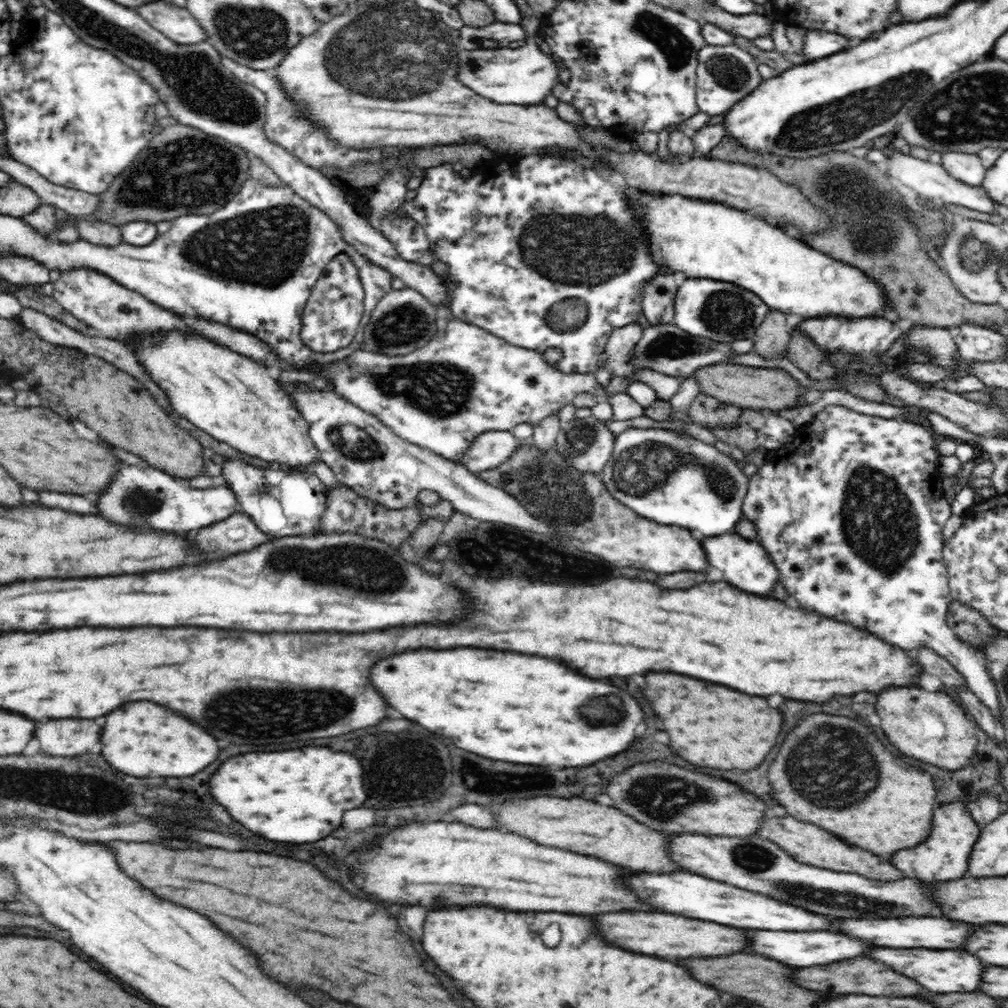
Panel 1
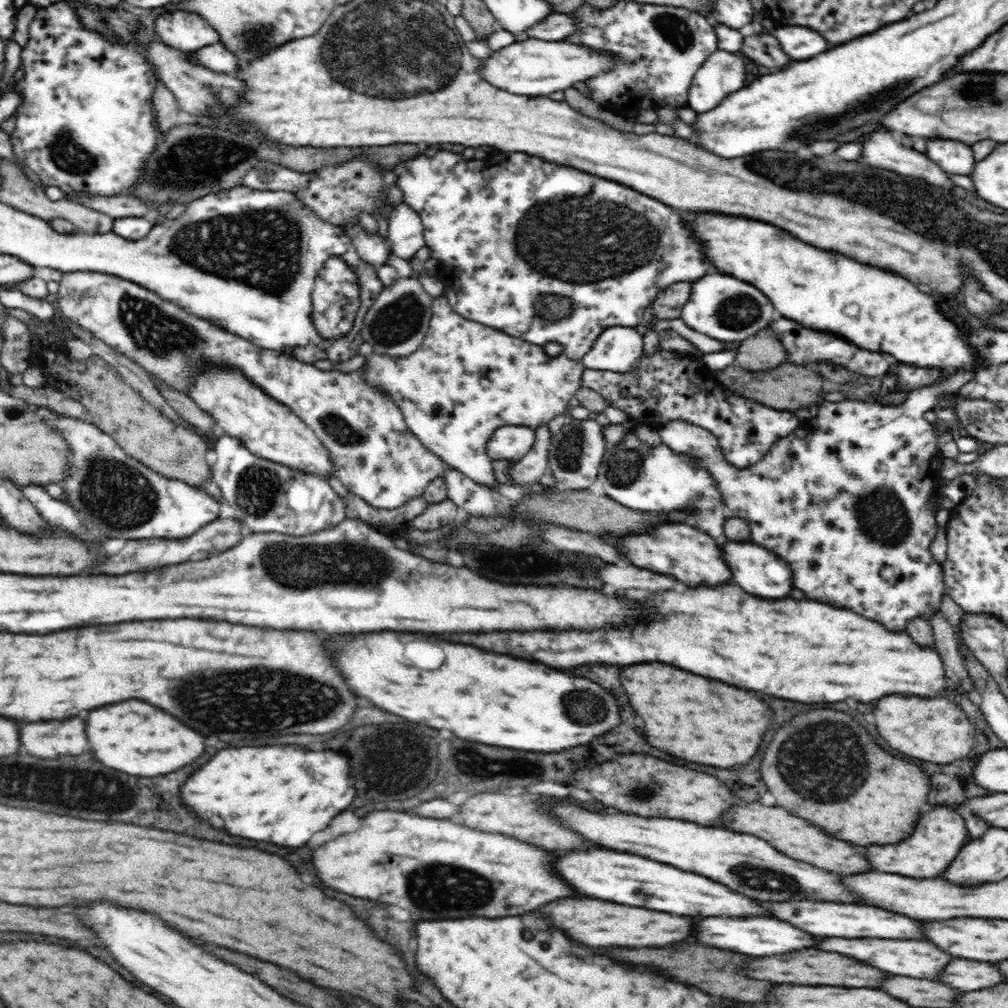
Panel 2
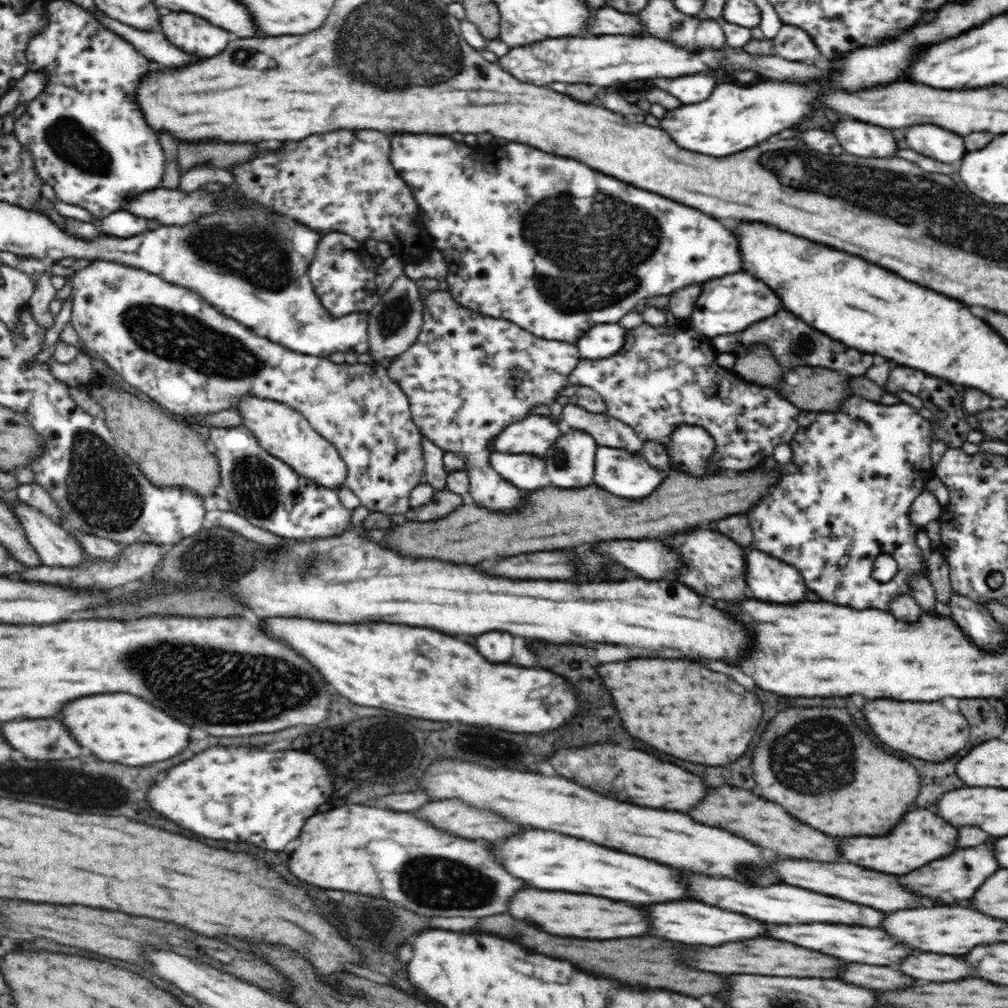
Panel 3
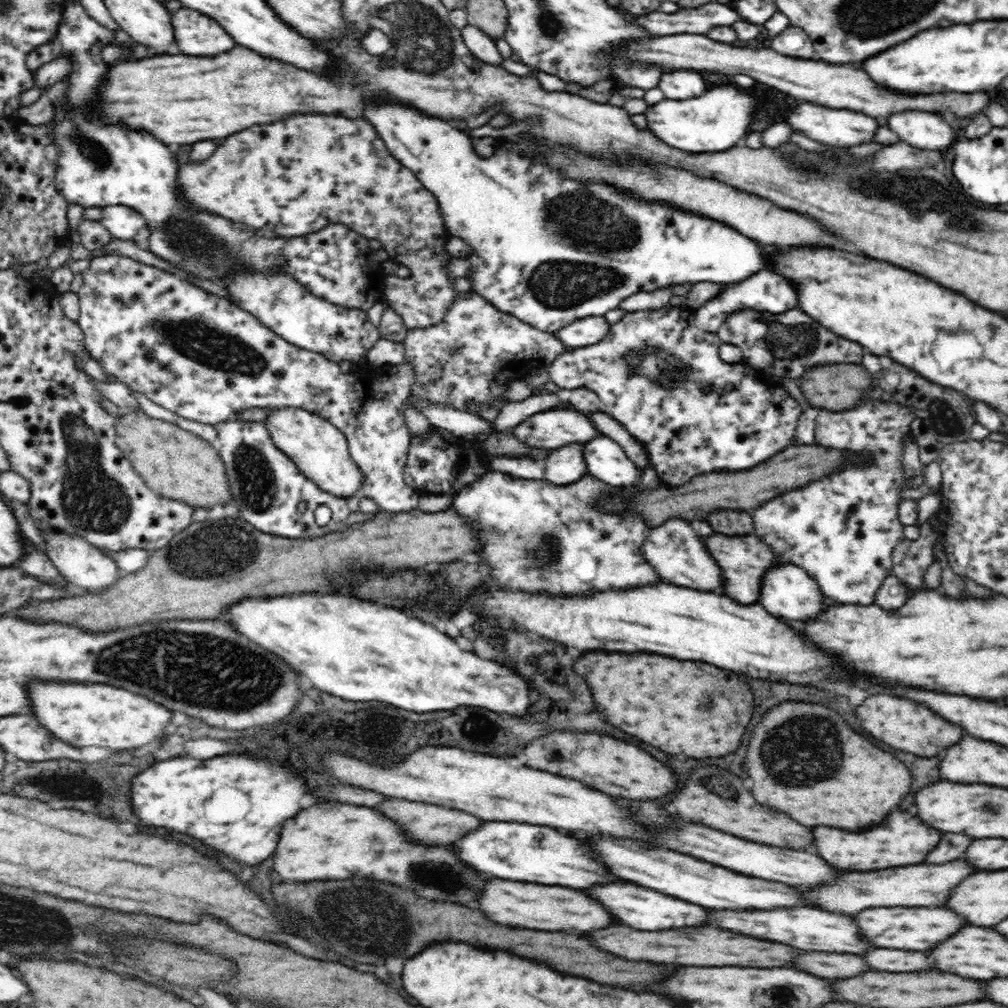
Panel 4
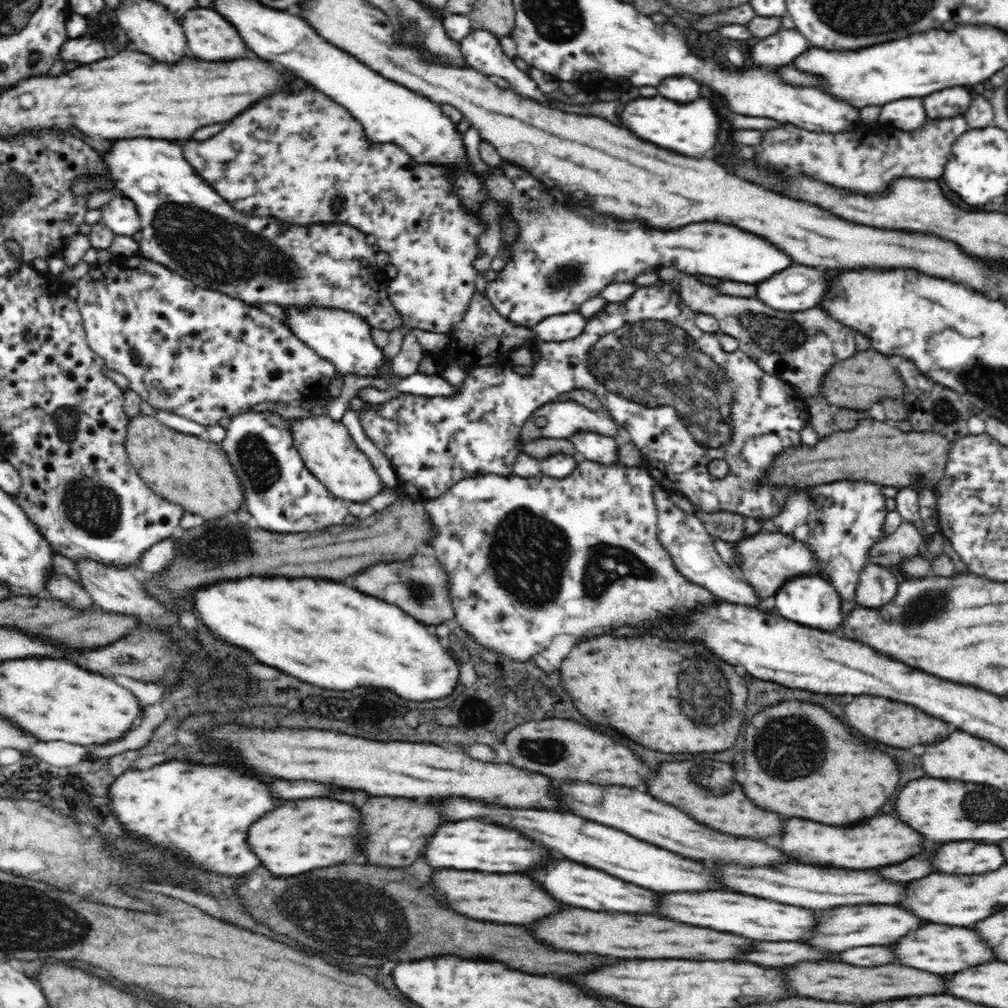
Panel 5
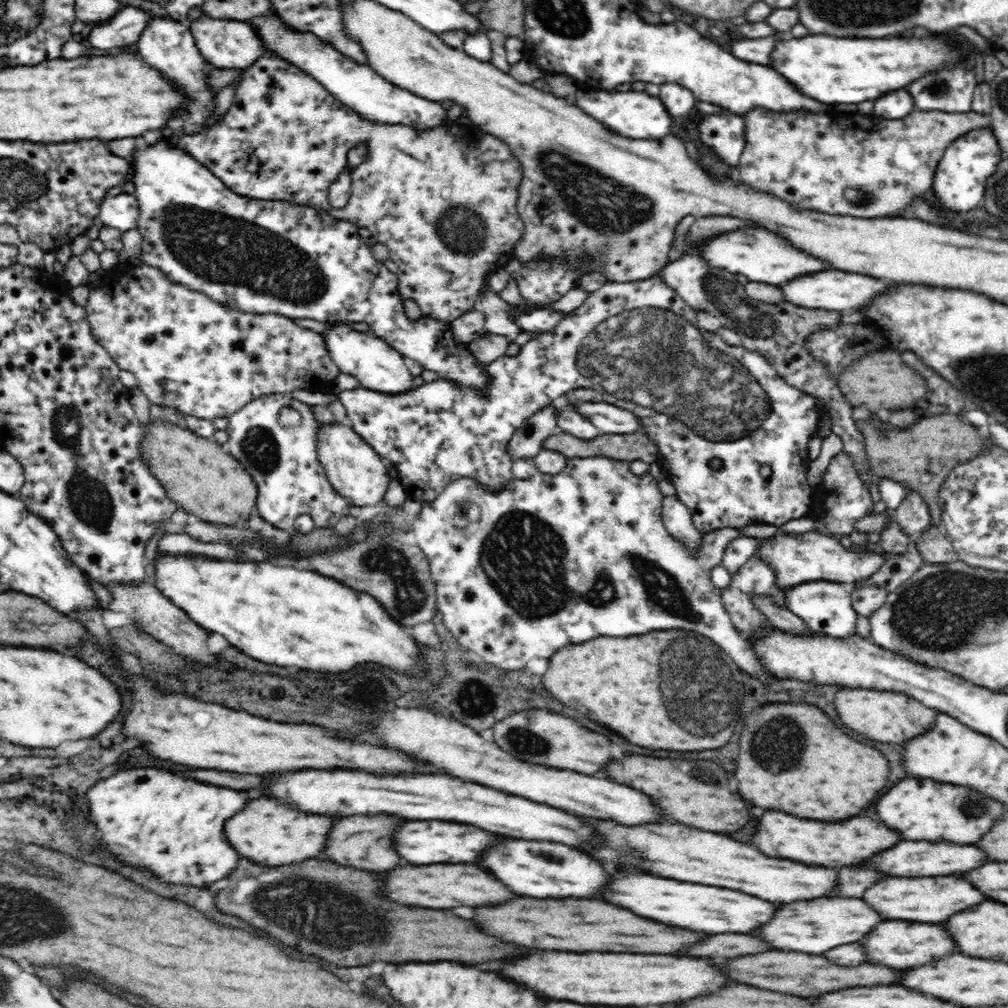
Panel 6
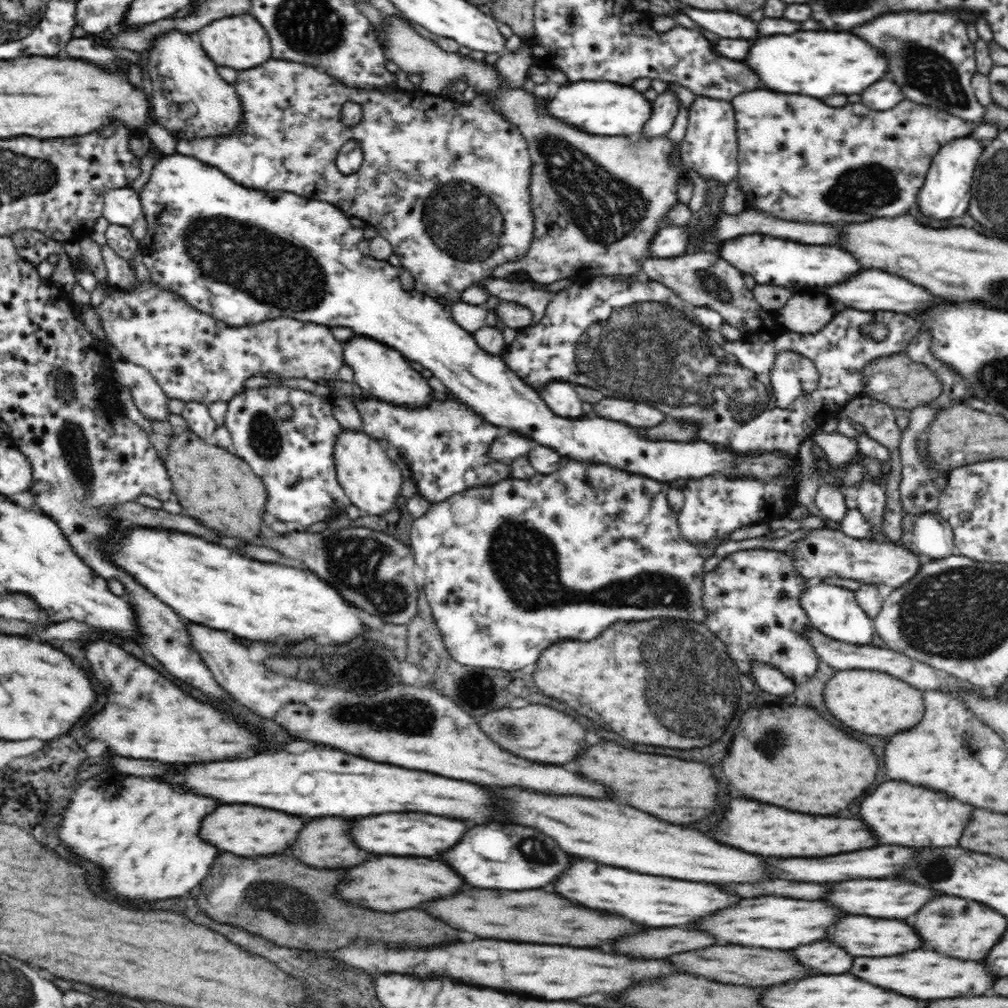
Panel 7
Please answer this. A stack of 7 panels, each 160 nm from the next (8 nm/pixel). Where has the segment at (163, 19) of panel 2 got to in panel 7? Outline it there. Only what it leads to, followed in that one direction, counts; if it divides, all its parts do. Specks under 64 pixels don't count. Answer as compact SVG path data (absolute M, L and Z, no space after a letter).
M250 14L214 20L214 22L208 23L204 28L197 30L197 33L201 47L208 52L208 56L218 66L228 66L228 68L243 71L260 66L262 62L266 62L272 56L268 34L260 26L260 22Z

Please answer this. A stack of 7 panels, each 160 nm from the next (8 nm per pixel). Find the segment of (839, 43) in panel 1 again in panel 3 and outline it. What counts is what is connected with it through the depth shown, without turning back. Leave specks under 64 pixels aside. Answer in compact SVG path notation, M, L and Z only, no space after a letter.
M782 25L773 40L775 52L786 60L814 60L818 47L808 32L792 25Z

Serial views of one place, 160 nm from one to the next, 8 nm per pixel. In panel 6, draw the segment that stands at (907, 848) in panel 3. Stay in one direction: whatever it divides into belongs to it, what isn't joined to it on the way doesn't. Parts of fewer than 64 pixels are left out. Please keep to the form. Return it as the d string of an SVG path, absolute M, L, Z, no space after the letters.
M770 810L758 824L758 832L752 842L772 858L788 858L804 864L834 868L844 866L844 862L856 862L856 858L864 858L864 854L872 854L872 850L888 850L888 846L896 846L900 838L896 838L892 830L884 830L880 822L866 816L854 816L850 820L830 824Z

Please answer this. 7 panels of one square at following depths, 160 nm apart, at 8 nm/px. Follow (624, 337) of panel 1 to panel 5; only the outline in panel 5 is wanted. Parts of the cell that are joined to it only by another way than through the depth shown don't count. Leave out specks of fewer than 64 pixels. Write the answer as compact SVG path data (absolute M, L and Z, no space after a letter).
M568 312L568 314L548 316L531 328L536 331L537 338L543 342L564 342L564 340L580 336L586 324L588 324L588 318L581 313Z

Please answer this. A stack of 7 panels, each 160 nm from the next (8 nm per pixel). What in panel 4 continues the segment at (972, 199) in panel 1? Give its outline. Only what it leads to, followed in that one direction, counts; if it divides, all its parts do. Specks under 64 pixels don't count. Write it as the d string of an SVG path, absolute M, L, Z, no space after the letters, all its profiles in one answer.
M802 102L792 111L787 112L788 125L794 130L804 132L808 138L817 140L822 144L834 147L850 147L860 146L860 144L870 144L874 142L874 134L878 130L876 119L866 116L855 110L836 110L834 108L824 108L824 106L816 106L810 102Z

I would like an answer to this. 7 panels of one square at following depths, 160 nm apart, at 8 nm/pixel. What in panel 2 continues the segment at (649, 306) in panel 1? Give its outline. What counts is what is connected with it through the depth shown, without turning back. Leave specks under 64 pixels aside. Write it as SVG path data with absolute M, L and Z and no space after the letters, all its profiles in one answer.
M676 282L676 286L668 286L653 300L652 312L656 320L674 320L681 315L683 306L692 294L690 282Z

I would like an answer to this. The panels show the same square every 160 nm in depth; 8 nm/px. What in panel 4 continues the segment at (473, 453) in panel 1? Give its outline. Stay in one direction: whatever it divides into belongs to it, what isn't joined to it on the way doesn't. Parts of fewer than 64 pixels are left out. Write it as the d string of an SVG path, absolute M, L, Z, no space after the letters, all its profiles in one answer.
M554 408L532 414L510 430L530 448L554 450L568 443L584 443L596 436L589 418L574 408Z

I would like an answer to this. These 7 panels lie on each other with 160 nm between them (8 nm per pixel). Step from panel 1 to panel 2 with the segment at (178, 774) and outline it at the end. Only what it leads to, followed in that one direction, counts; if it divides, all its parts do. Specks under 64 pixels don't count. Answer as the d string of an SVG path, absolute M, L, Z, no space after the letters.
M128 700L88 714L88 740L98 760L132 776L160 776L192 764L204 754L204 736L142 700Z

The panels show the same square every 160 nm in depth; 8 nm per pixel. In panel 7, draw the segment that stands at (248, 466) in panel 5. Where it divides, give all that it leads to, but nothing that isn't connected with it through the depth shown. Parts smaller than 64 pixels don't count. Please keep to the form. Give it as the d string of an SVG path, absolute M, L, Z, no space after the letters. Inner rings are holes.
M258 388L234 394L227 400L225 426L229 430L234 446L234 454L245 460L254 473L265 484L268 499L265 510L282 522L298 522L300 528L308 528L316 522L327 522L334 514L345 511L351 500L340 486L335 469L335 442L344 428L332 416L332 398L318 398L310 392L300 392L294 388ZM280 404L292 404L296 414L292 420L282 420L276 416Z

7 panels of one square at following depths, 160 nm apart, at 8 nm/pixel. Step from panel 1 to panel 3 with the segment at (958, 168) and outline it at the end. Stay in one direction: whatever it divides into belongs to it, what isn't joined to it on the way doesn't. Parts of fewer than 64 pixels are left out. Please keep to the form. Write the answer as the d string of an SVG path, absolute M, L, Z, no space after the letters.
M935 124L906 126L905 141L909 148L916 150L922 156L932 157L946 164L956 162L960 165L967 152L963 136L952 134Z

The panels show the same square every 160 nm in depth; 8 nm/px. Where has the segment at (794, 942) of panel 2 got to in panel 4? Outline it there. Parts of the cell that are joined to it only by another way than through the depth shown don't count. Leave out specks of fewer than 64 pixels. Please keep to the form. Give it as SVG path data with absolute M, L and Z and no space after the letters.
M610 884L602 888L592 888L590 896L600 900L616 918L620 918L622 922L626 922L636 930L656 932L656 930L670 930L670 928L708 926L710 910L704 910L702 906L694 906L690 902L668 898L666 894L660 894L656 890L644 890L640 886L628 886L628 884Z

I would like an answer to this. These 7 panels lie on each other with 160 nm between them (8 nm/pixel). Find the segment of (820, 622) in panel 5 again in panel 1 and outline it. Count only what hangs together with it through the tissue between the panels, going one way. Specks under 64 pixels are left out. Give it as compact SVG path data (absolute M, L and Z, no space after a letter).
M723 534L718 538L708 538L702 541L704 552L708 556L708 562L718 568L724 574L724 580L732 586L738 586L740 590L752 592L752 594L766 594L773 590L773 586L779 580L779 572L766 549L757 541L749 541L739 534Z

